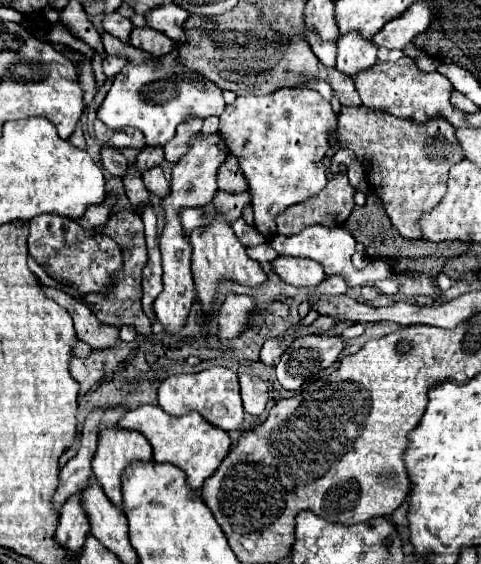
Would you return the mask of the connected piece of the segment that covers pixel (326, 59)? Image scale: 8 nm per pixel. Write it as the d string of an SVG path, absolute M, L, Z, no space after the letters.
M305 28L305 36L307 36L307 42L309 42L311 50L315 52L315 56L325 66L335 66L335 44L327 44L327 42L319 40L319 36L315 36L309 28Z

